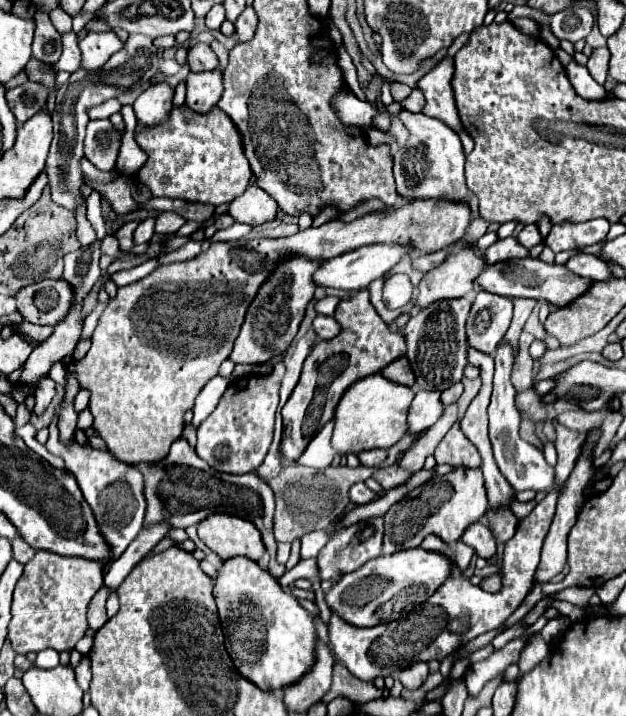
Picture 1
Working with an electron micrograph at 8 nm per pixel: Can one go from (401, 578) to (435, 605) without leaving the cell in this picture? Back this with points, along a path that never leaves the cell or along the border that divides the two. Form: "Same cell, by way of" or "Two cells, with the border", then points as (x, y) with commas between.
Two cells, with the border (374, 626), (398, 620), (399, 617), (404, 617), (407, 613), (412, 612), (414, 608), (423, 604), (446, 581), (449, 573), (452, 572), (454, 564)

